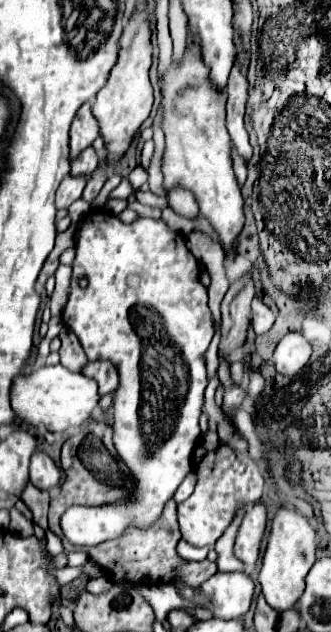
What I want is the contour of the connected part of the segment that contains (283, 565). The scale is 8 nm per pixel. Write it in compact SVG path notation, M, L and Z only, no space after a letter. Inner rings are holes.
M281 507L273 517L267 549L263 555L263 565L259 571L259 583L267 603L279 611L293 607L305 591L305 577L313 563L315 563L315 529L309 525L305 515L289 507Z

